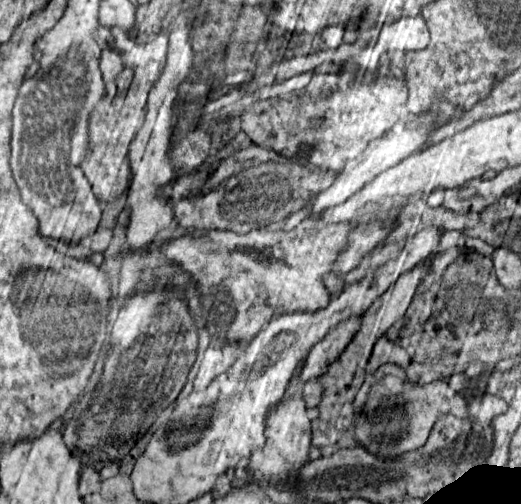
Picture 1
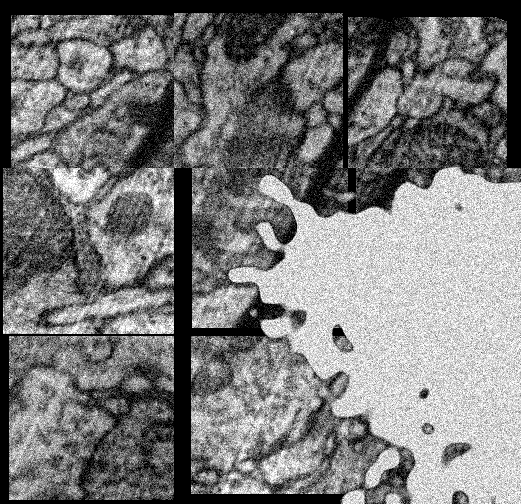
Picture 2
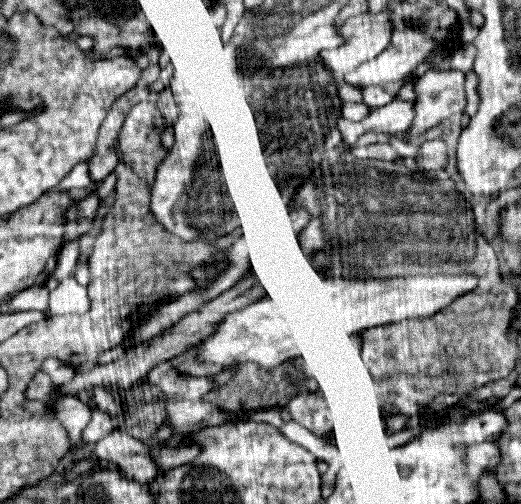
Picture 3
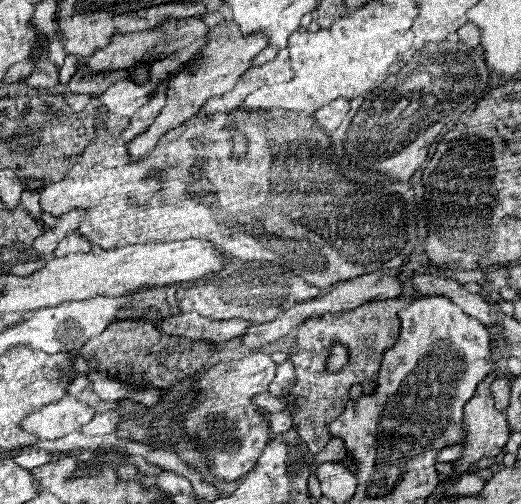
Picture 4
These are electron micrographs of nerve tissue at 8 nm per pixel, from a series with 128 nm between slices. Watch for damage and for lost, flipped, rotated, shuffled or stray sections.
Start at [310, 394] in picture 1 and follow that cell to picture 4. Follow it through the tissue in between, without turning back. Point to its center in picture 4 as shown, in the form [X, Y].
[278, 72]

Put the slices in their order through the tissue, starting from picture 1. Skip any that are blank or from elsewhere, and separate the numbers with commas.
1, 4, 2, 3

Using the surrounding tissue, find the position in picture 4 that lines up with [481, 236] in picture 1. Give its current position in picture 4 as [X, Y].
[26, 210]

